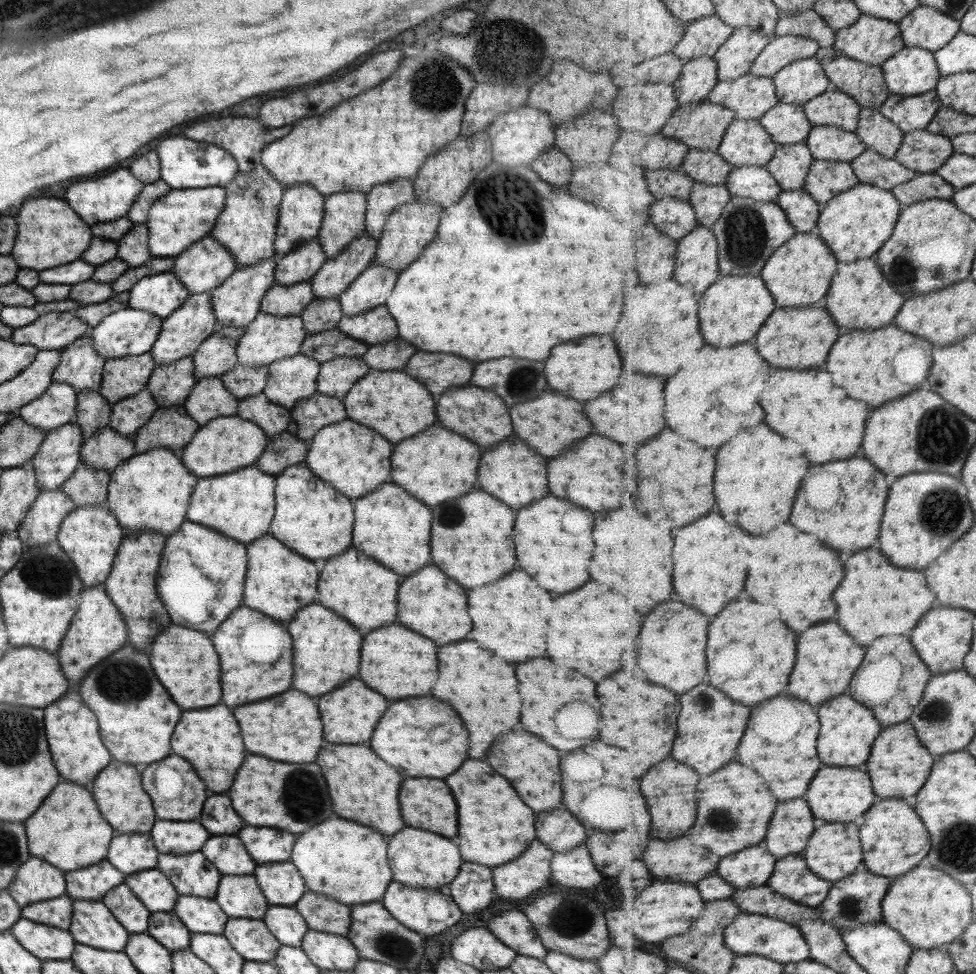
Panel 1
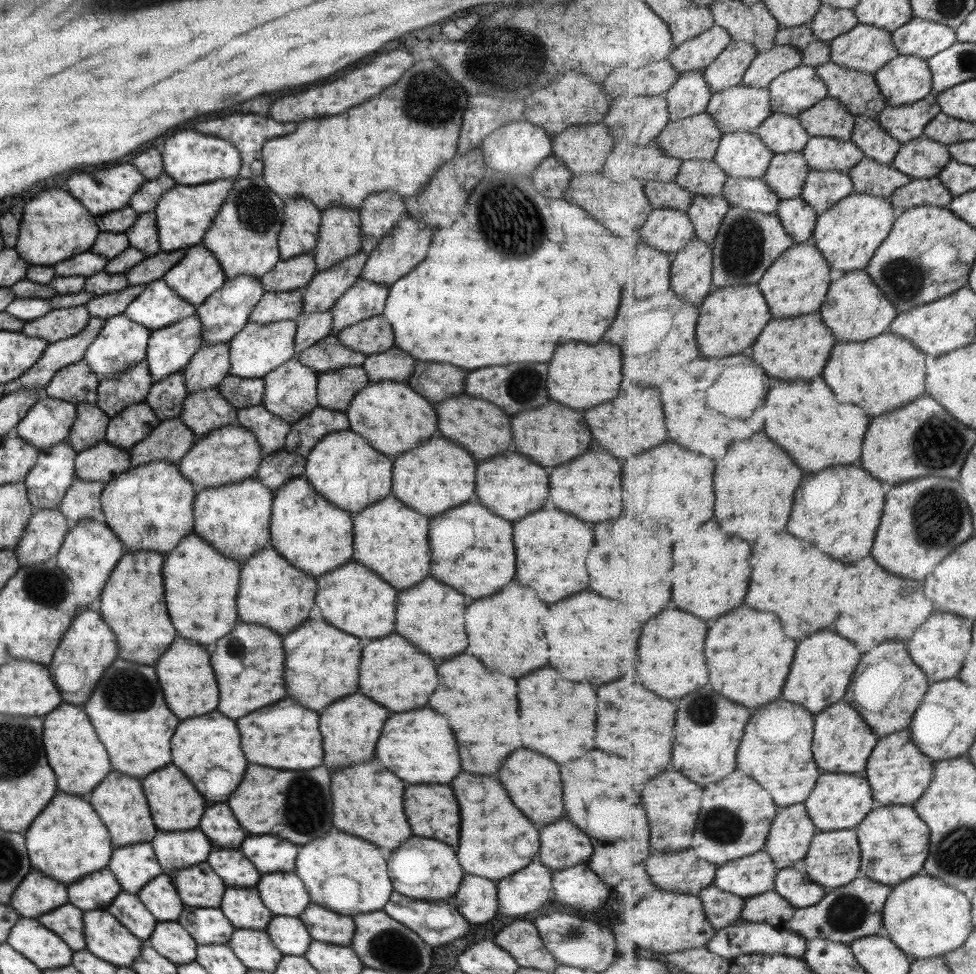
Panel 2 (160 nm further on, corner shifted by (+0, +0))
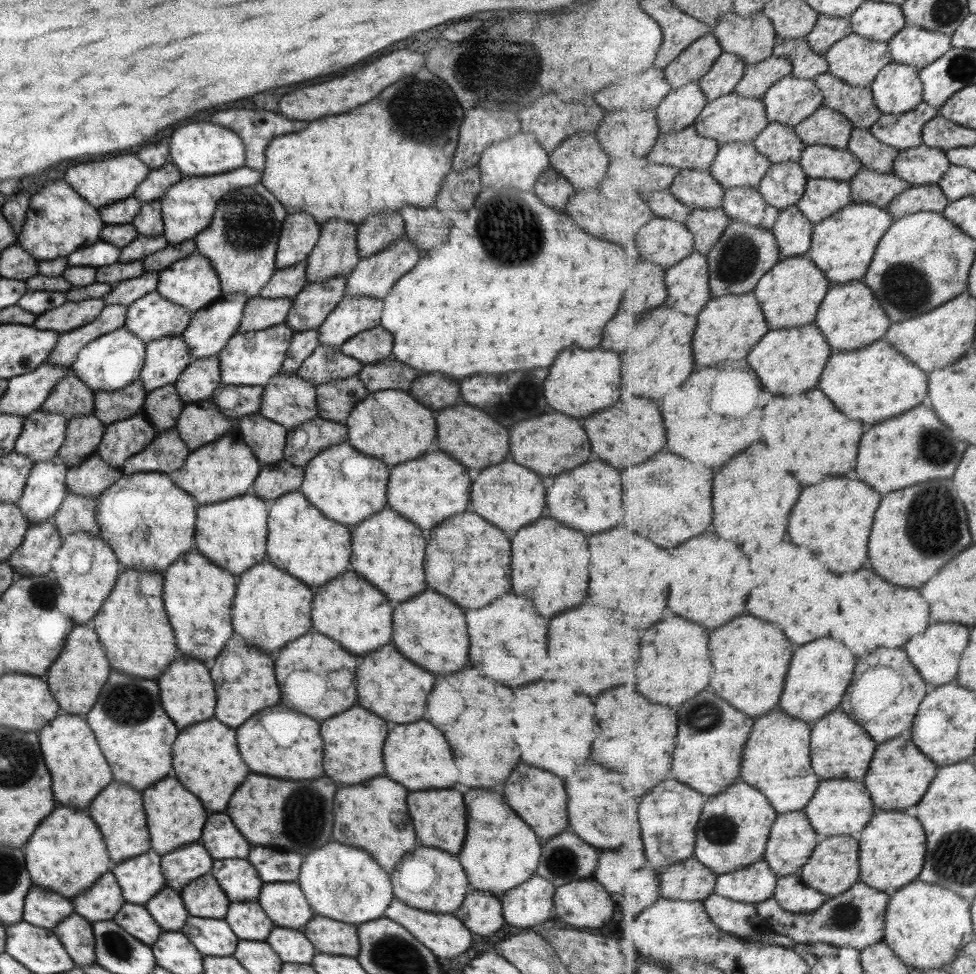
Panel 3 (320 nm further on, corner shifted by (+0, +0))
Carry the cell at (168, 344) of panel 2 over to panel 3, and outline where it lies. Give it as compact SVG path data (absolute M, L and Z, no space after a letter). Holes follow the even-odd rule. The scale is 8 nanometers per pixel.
M166 336L144 346L143 369L139 381L145 393L166 385L173 385L196 358L188 353L180 336Z

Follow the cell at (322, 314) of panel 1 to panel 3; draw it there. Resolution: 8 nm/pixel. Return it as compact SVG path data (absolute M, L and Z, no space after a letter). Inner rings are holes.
M304 330L303 332L293 333L290 343L285 351L285 358L280 372L287 375L296 374L301 363L317 348L318 332L315 330Z

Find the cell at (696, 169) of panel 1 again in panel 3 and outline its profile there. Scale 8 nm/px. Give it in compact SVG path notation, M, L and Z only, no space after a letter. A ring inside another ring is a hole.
M681 169L669 190L692 210L722 208L726 196L725 187L711 175L710 170Z

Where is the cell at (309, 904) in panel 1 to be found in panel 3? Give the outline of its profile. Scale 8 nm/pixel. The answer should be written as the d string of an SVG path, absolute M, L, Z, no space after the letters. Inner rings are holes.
M315 915L301 931L317 953L351 958L358 955L356 926Z

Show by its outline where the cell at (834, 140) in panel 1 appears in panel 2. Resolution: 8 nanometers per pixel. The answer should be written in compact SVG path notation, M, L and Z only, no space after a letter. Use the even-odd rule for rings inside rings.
M812 136L802 153L811 169L823 172L850 173L865 157L863 150L852 140L832 136Z

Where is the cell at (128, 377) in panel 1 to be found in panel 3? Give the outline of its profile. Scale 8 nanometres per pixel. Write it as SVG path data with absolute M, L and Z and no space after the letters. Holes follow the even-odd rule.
M139 379L121 390L97 390L93 394L92 415L107 427L111 423L140 413L146 394Z

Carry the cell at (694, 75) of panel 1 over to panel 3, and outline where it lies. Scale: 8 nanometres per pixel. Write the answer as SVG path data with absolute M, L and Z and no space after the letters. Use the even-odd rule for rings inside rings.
M698 81L673 89L658 106L658 123L663 134L694 125L707 106L707 95Z

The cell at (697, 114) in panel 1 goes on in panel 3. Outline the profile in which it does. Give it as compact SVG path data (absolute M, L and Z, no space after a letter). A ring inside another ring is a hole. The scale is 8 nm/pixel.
M694 125L688 126L679 132L661 133L654 149L648 154L651 162L663 166L675 166L681 169L707 171L714 164L721 144L714 138L707 138L698 133Z

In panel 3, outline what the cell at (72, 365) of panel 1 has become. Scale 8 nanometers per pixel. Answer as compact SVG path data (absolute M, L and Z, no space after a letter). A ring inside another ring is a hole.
M65 368L65 375L47 396L41 412L62 414L71 419L75 416L91 415L94 408L93 390L89 390L85 383L79 381L71 368Z

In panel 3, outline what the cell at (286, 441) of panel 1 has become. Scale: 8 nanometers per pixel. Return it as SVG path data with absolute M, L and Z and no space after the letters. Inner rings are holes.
M283 459L275 464L265 464L255 477L251 492L261 501L271 503L283 494L298 491L303 475L303 469L294 467Z

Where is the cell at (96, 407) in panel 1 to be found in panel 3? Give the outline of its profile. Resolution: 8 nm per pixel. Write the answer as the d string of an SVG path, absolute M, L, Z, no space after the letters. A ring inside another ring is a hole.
M92 414L75 416L66 425L65 438L56 455L68 468L81 464L96 452L106 427Z

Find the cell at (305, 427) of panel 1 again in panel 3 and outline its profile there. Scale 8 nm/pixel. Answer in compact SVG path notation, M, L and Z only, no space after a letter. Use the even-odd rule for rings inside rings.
M316 416L295 429L288 430L282 459L294 467L303 469L322 450L345 442L344 424Z

